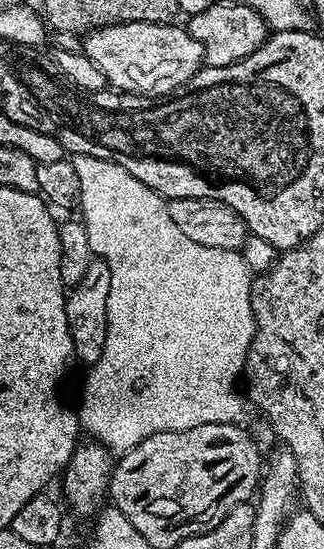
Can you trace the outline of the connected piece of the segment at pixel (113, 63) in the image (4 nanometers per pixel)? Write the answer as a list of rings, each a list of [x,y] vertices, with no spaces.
[[[137,22],[136,24],[116,24],[105,26],[99,30],[92,30],[85,35],[81,53],[92,60],[104,72],[107,83],[113,89],[124,94],[145,94],[147,96],[165,96],[174,93],[188,82],[197,70],[201,70],[202,45],[195,40],[185,25],[161,22],[160,24],[148,24]]]

